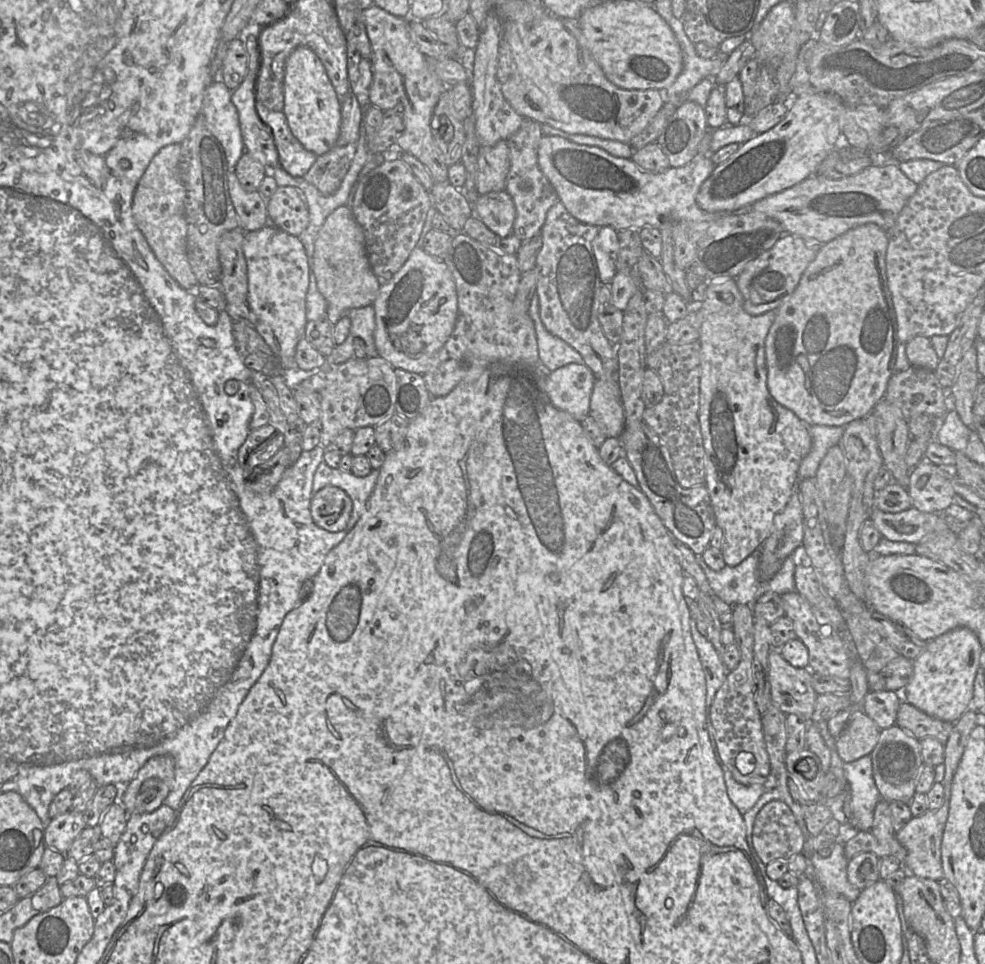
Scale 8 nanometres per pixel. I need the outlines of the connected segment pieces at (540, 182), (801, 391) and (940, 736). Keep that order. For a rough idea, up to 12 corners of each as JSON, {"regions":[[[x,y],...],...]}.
{"regions":[[[541,124],[507,140],[513,235],[540,234],[557,193],[538,166]],[[887,231],[821,246],[765,339],[772,397],[846,426],[895,372]],[[902,699],[896,725],[918,740],[944,745],[954,723],[929,716]]]}

